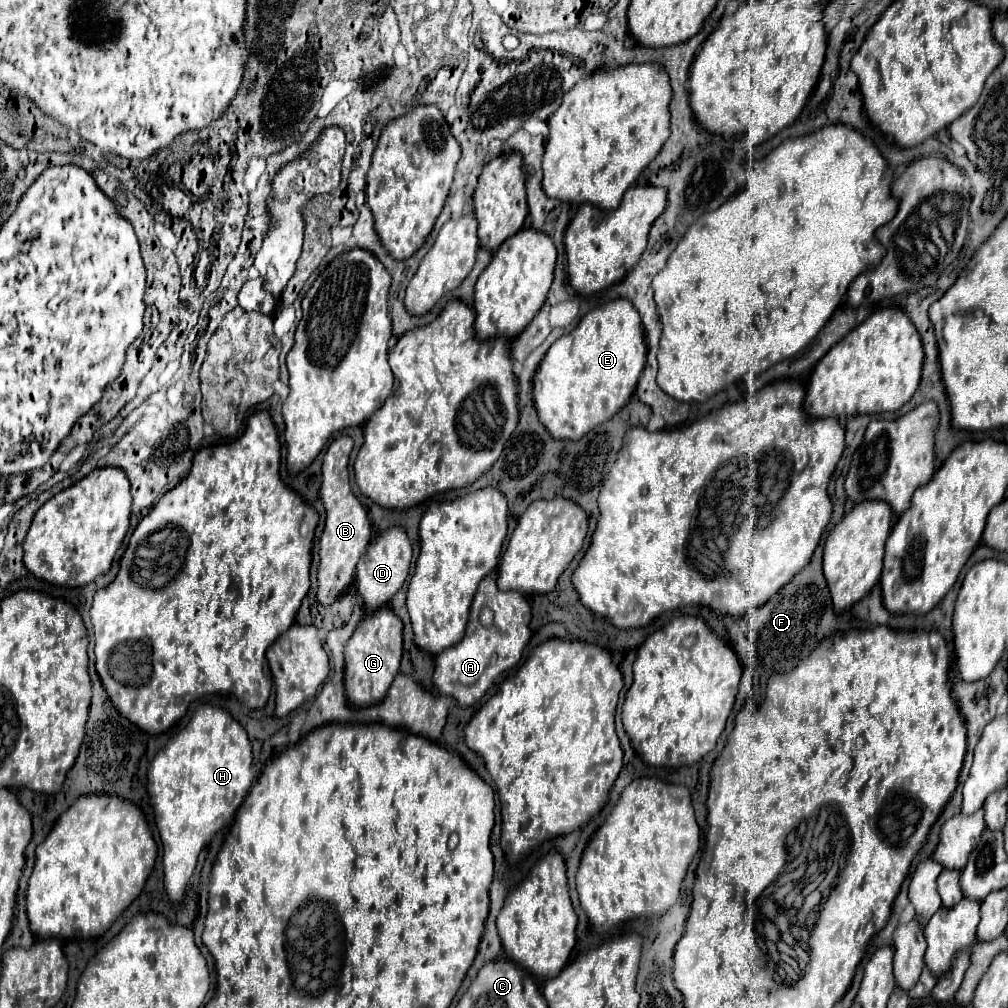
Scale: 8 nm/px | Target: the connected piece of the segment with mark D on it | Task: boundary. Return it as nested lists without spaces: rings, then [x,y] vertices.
[[[395,526],[395,528],[389,528],[383,534],[379,534],[369,544],[365,556],[357,564],[355,584],[357,584],[359,596],[363,598],[365,608],[379,610],[379,608],[387,606],[389,600],[397,594],[397,590],[407,580],[409,568],[411,568],[411,544],[409,544],[409,538],[407,538],[405,530],[401,526]]]

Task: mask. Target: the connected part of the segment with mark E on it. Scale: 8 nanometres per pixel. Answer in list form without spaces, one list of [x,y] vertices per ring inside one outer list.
[[[617,298],[589,310],[573,332],[551,344],[537,368],[533,402],[541,424],[553,438],[579,440],[603,420],[611,420],[635,392],[645,356],[643,326],[631,300]]]

